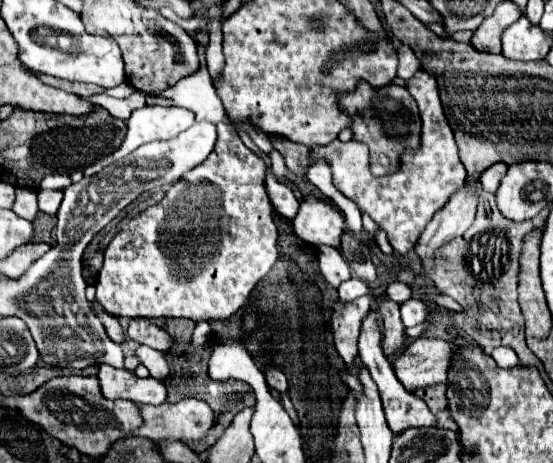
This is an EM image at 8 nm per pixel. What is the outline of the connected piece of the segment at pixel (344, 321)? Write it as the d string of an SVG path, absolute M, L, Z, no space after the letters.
M369 295L357 297L355 301L345 303L345 305L341 301L337 301L333 307L331 331L335 337L335 347L347 367L355 369L357 341L359 341L363 317L367 317L371 307L373 307L373 297L369 297Z

